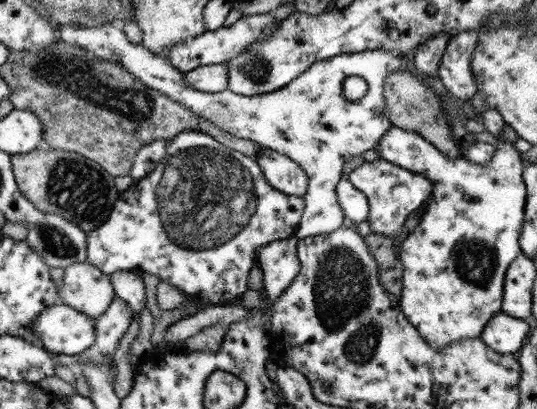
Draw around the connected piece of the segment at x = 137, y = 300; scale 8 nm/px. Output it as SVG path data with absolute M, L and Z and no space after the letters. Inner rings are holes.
M123 270L115 272L110 278L116 295L128 302L135 314L134 318L138 318L146 304L143 275L140 272Z

